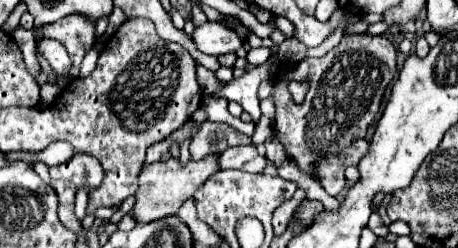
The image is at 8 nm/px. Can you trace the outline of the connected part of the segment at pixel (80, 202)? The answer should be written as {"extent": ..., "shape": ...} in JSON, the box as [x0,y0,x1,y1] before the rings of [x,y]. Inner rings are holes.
{"extent":[75,190,87,220],"shape":[[[79,190],[77,192],[77,198],[75,198],[75,214],[79,220],[83,220],[87,216],[87,194],[85,190]]]}

